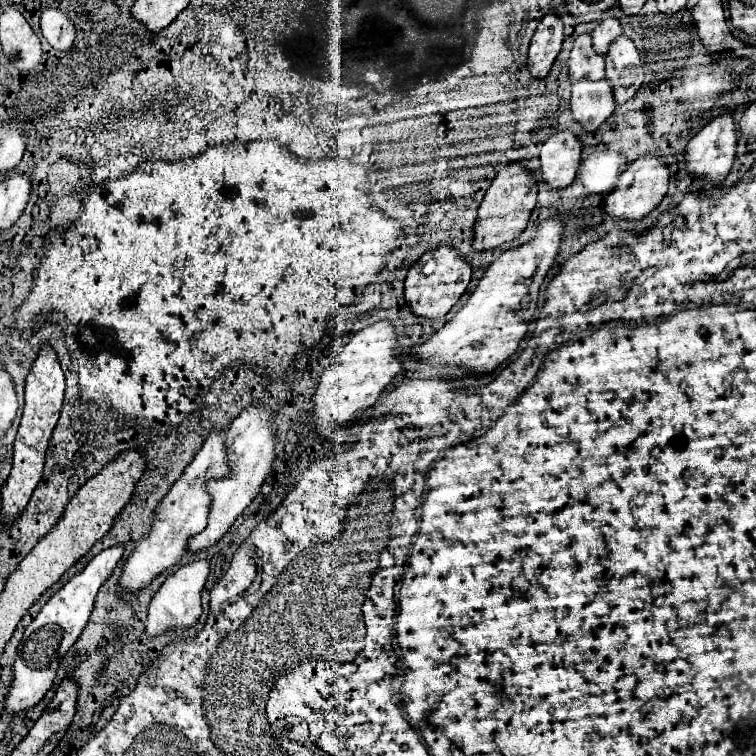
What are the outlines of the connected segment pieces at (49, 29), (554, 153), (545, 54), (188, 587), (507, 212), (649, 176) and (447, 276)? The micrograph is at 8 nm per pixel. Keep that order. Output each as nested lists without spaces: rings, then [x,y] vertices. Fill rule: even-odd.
[[[47,8],[41,14],[41,32],[57,52],[67,52],[75,40],[77,30],[61,10]]]
[[[569,130],[553,134],[541,146],[541,174],[551,190],[567,188],[579,170],[581,142]]]
[[[547,14],[533,34],[531,46],[529,46],[529,58],[527,66],[533,78],[541,80],[547,78],[559,50],[563,44],[563,24],[561,18],[555,14]]]
[[[207,560],[191,562],[183,568],[179,568],[175,574],[171,574],[163,582],[163,586],[159,588],[159,592],[153,596],[153,600],[149,604],[149,616],[145,622],[145,636],[153,638],[153,636],[165,634],[167,630],[173,630],[173,628],[195,626],[199,616],[201,616],[201,590],[205,586],[207,574],[209,574],[209,562]]]
[[[519,162],[507,164],[497,178],[493,180],[491,188],[487,190],[479,212],[477,212],[477,220],[473,226],[473,248],[477,252],[483,250],[493,250],[503,246],[505,242],[515,240],[527,226],[531,210],[535,208],[537,202],[537,184],[533,180],[533,174],[527,172]]]
[[[641,156],[635,162],[629,164],[629,168],[621,174],[617,188],[607,196],[603,210],[613,218],[625,218],[625,220],[643,220],[647,214],[651,214],[663,196],[667,194],[669,186],[669,166],[659,156]]]
[[[439,246],[435,250],[425,252],[411,268],[409,274],[405,278],[405,302],[411,308],[411,314],[421,316],[421,318],[429,318],[429,320],[437,320],[443,318],[461,298],[461,294],[465,292],[469,280],[471,280],[471,266],[461,260],[461,256],[457,254],[457,248],[449,248],[449,246]],[[433,260],[435,262],[435,270],[429,276],[423,276],[423,266]]]

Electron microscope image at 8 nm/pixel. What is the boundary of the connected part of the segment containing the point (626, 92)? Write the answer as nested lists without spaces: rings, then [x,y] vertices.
[[[619,36],[611,44],[605,62],[607,62],[605,78],[609,78],[615,102],[625,104],[643,86],[645,76],[635,44],[627,36]]]

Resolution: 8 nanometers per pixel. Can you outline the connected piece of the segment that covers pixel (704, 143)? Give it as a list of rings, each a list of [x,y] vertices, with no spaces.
[[[733,114],[717,116],[687,142],[687,146],[683,150],[685,162],[687,162],[687,172],[695,178],[705,178],[705,180],[713,182],[715,186],[721,186],[725,176],[731,170],[731,164],[735,158],[735,148],[737,148],[737,132],[735,132]]]

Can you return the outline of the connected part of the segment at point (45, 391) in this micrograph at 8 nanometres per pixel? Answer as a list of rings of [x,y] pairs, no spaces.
[[[43,346],[25,384],[25,408],[23,408],[23,418],[17,430],[15,438],[15,452],[13,452],[13,470],[7,478],[7,482],[1,488],[1,522],[9,526],[27,506],[35,486],[39,484],[43,476],[43,464],[45,464],[45,452],[47,444],[51,440],[53,428],[59,420],[61,404],[63,404],[63,390],[65,390],[65,376],[63,370],[57,362],[57,356],[51,346]]]

